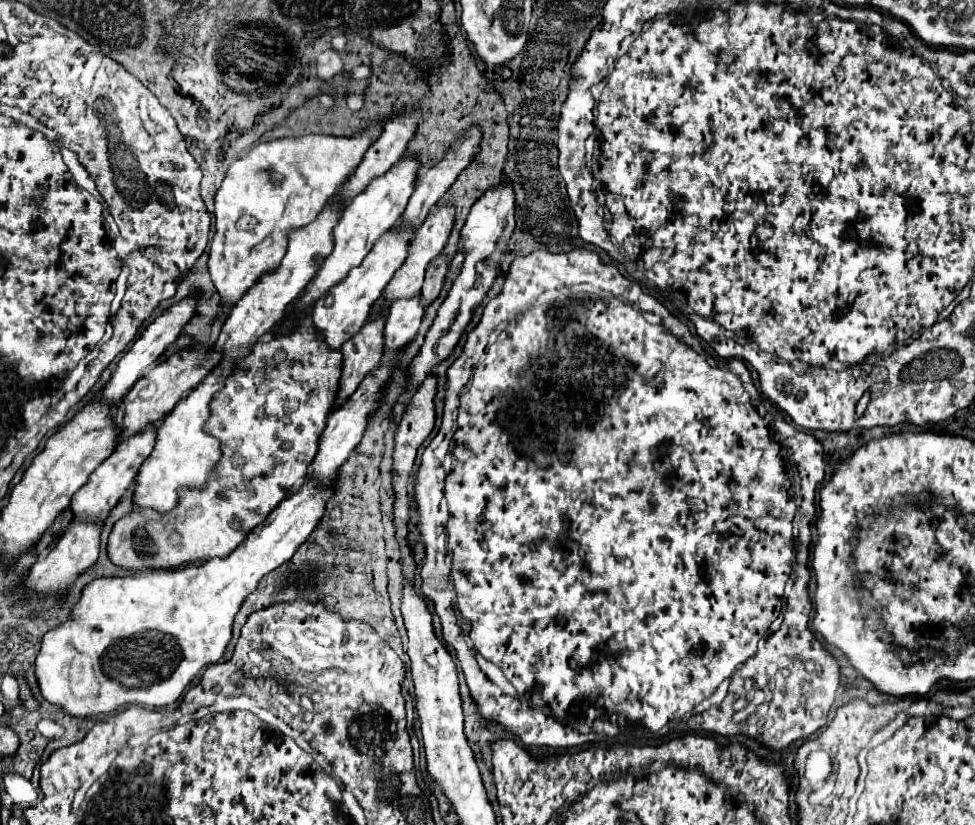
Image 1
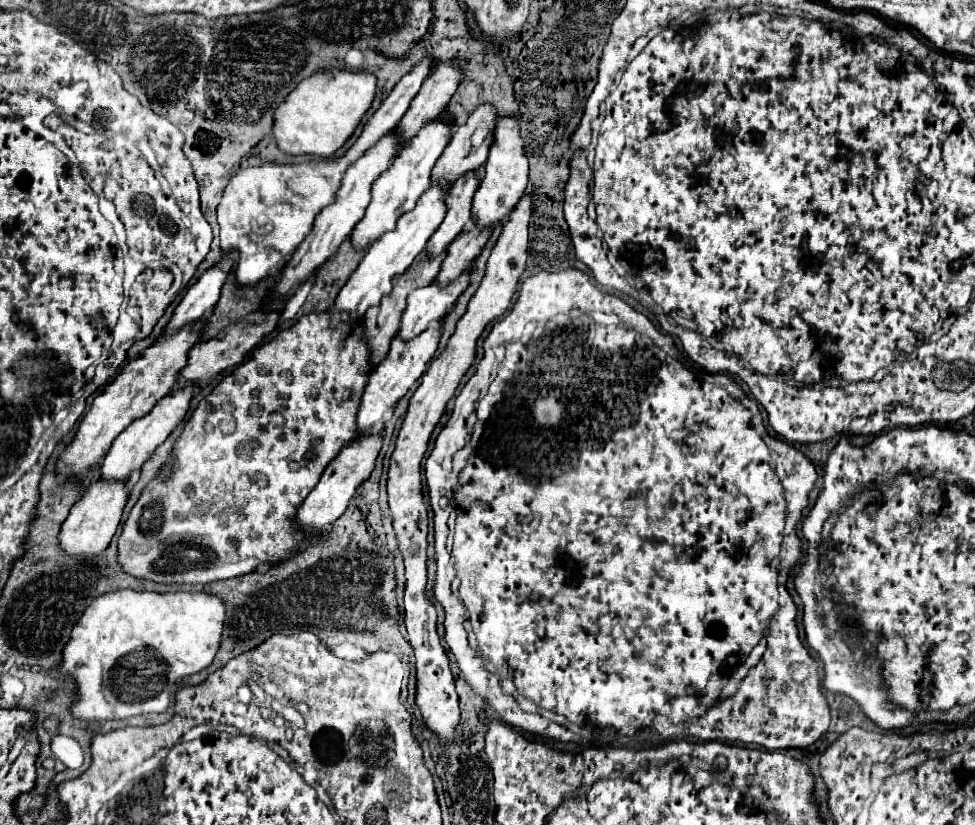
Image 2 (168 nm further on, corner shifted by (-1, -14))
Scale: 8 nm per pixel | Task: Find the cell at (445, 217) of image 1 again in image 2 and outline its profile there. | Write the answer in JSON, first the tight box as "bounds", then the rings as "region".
{"bounds":[425,171,479,255],"region":[[[475,171],[461,175],[459,181],[453,183],[447,197],[447,215],[427,243],[425,251],[429,255],[439,255],[459,235],[459,231],[463,231],[465,223],[471,219],[471,195],[475,195],[475,187],[479,187]]]}

